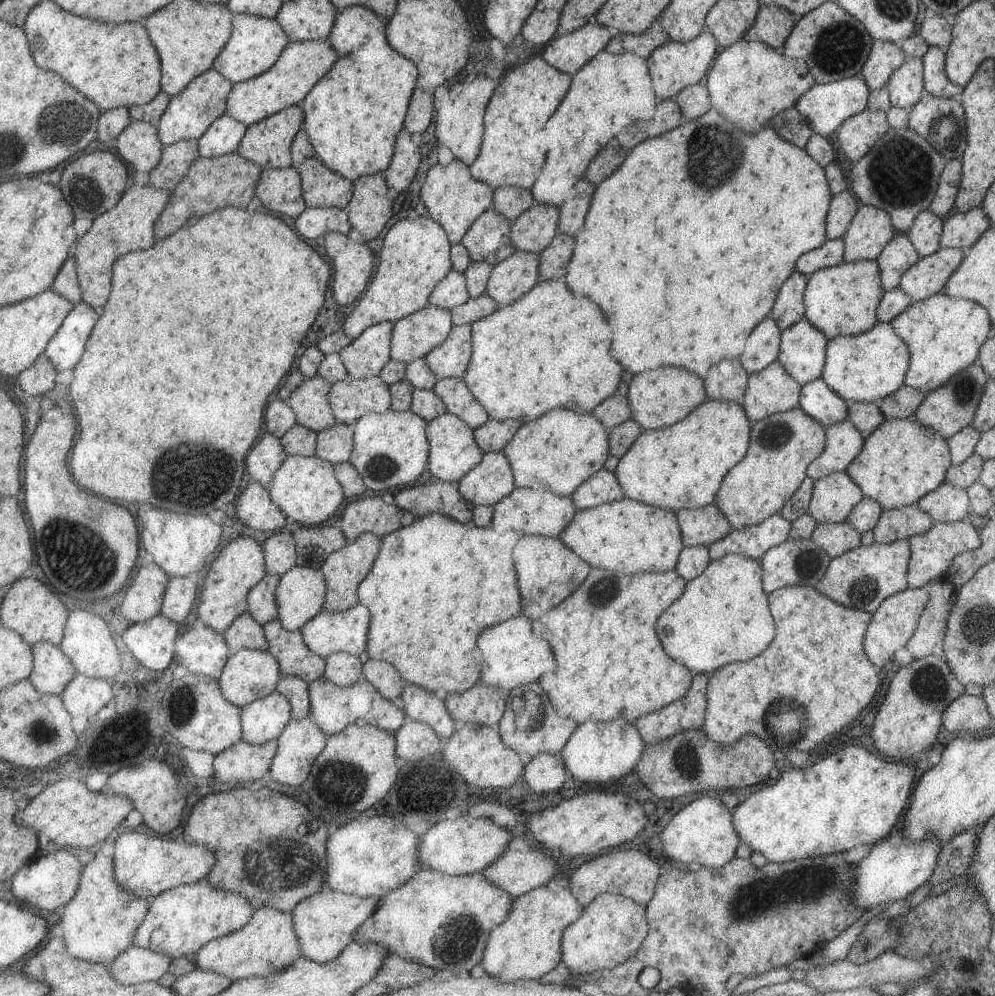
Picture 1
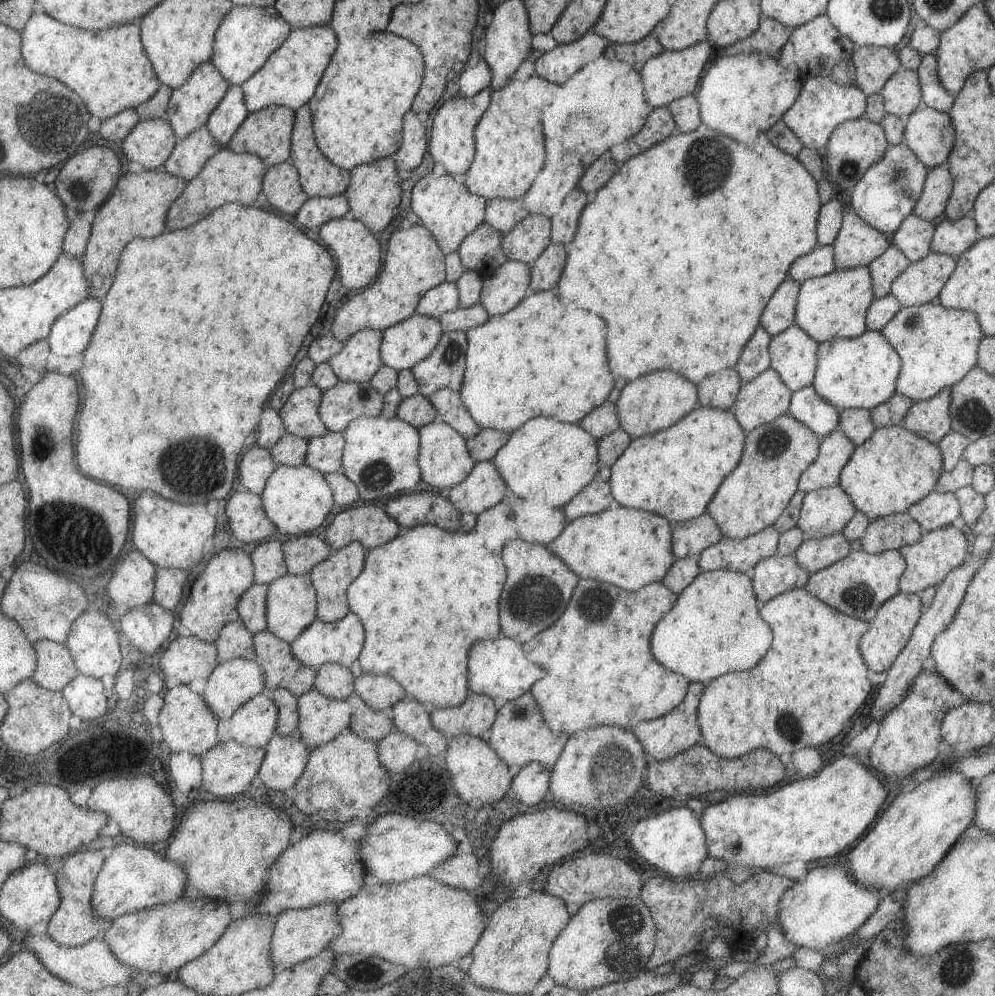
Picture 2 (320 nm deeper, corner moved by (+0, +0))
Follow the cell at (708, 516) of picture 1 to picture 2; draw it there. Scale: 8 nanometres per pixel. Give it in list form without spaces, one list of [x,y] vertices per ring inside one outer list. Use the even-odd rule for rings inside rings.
[[[706,514],[692,520],[677,522],[672,530],[672,554],[674,558],[696,558],[705,548],[722,538],[717,524]]]

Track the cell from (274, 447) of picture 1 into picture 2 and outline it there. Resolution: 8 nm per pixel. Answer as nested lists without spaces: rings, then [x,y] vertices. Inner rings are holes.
[[[255,444],[243,456],[239,472],[240,487],[262,496],[270,481],[271,474],[274,474],[275,470],[278,470],[278,466],[271,450]]]

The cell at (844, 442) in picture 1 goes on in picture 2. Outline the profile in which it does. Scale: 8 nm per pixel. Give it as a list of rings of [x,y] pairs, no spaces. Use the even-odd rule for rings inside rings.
[[[841,430],[820,438],[819,455],[799,476],[798,490],[805,494],[838,485],[839,474],[853,452],[854,445]]]

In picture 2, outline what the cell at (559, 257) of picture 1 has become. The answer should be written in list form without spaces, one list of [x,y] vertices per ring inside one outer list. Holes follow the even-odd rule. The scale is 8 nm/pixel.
[[[550,243],[530,266],[530,290],[534,292],[554,290],[565,263],[565,248]]]

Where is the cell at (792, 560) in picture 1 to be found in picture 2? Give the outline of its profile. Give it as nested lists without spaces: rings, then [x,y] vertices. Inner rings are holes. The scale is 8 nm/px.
[[[776,554],[761,558],[749,574],[756,600],[763,604],[787,590],[804,588],[809,572],[792,555]]]

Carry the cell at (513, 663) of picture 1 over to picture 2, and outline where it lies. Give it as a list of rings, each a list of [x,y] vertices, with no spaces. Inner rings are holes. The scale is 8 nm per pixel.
[[[498,637],[471,646],[467,660],[468,691],[488,698],[503,698],[511,701],[531,689],[531,686],[545,677],[544,671],[525,658],[522,645],[515,638]]]

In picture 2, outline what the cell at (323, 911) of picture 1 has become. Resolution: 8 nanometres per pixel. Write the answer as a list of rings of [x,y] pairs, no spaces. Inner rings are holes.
[[[325,902],[312,908],[285,910],[277,916],[273,951],[277,969],[291,969],[319,956],[335,938],[342,934],[342,924],[338,914],[338,904]]]

